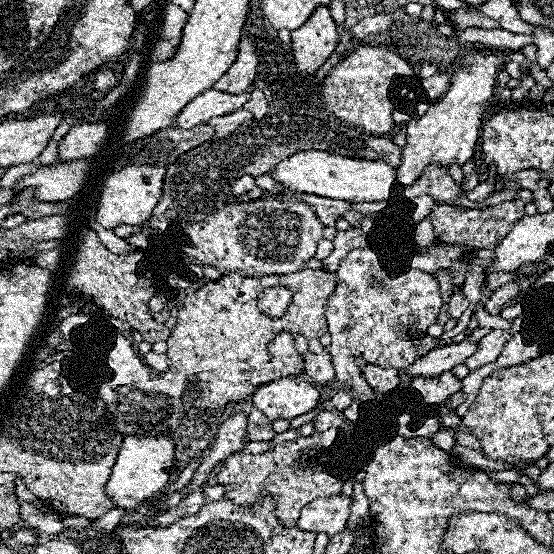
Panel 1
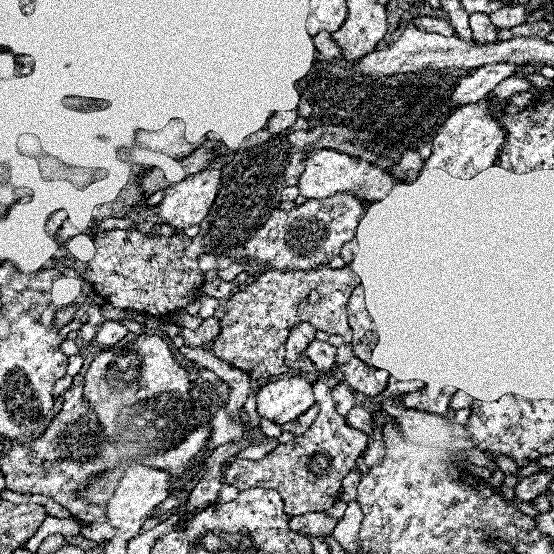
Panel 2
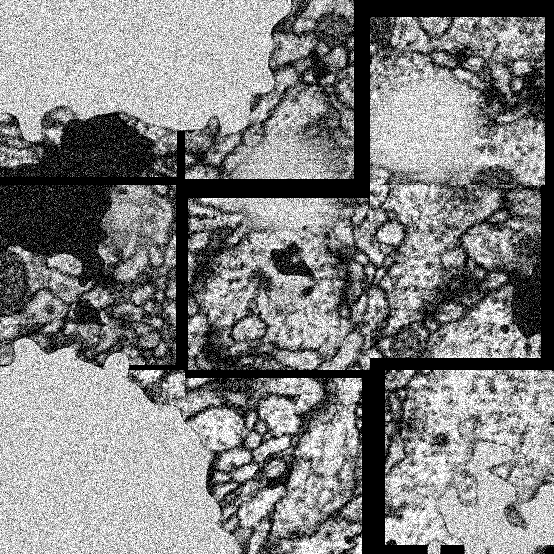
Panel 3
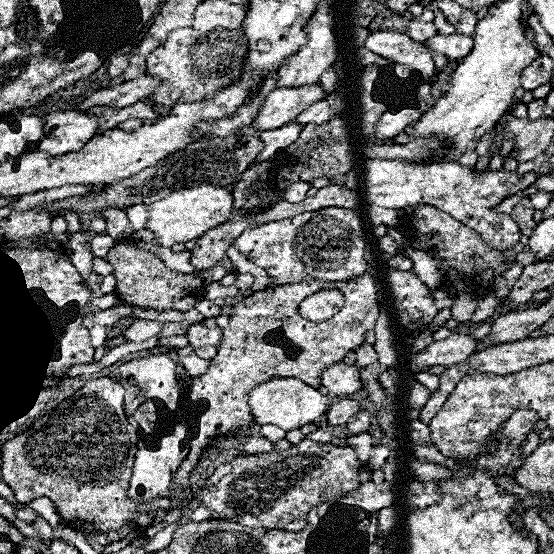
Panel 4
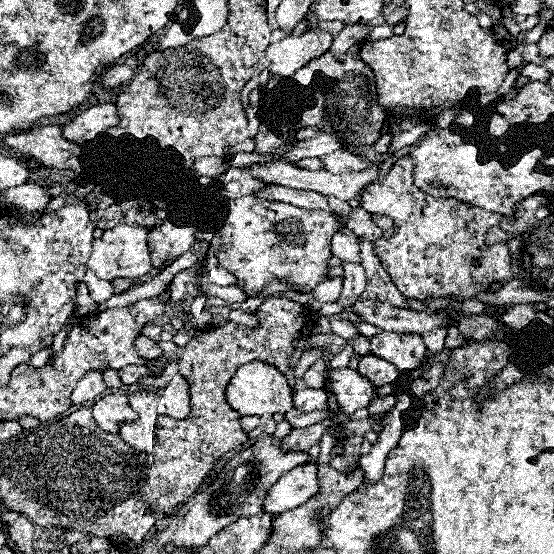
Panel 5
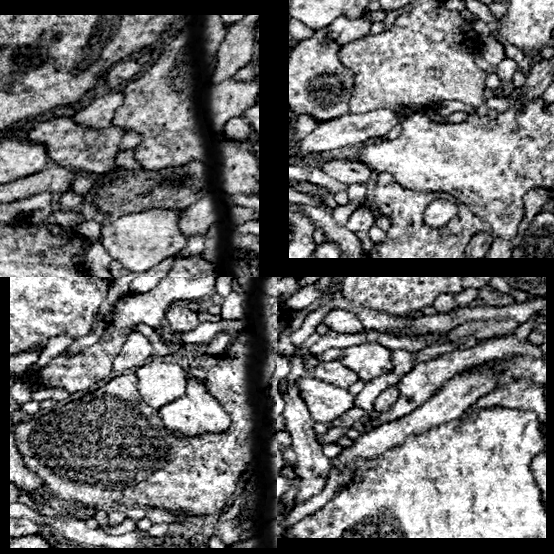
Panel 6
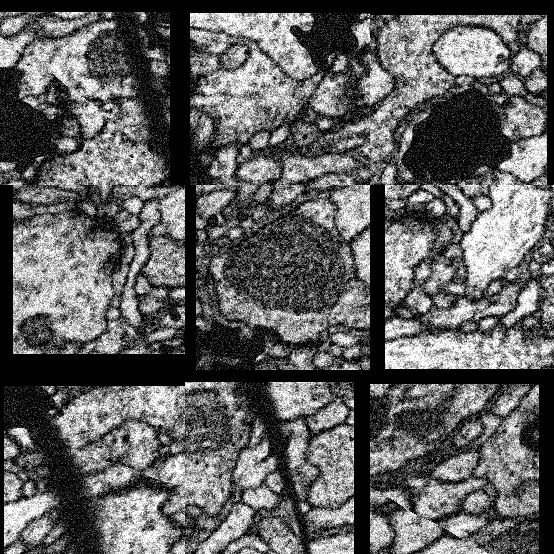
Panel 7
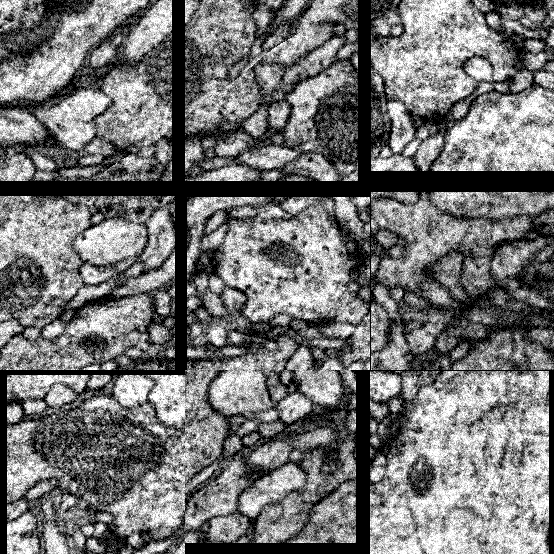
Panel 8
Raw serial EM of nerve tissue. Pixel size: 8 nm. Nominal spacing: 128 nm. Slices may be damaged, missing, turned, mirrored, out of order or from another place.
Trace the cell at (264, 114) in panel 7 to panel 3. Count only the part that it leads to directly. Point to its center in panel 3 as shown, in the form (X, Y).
(436, 217)

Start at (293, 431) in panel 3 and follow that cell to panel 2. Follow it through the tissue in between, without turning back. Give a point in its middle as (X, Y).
(345, 401)

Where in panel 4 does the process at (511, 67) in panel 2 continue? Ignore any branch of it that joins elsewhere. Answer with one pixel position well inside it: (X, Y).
(393, 123)

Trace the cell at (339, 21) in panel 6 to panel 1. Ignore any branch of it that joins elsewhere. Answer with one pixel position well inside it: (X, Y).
(377, 24)

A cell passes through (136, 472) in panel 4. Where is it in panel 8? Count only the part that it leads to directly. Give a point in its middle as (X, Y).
(175, 402)

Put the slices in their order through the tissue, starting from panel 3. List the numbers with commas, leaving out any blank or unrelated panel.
3, 8, 5, 6, 7, 4, 1, 2

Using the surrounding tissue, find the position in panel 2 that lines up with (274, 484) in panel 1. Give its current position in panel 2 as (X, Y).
(269, 490)

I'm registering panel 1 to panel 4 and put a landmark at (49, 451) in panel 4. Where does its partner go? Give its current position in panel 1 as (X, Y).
(21, 434)

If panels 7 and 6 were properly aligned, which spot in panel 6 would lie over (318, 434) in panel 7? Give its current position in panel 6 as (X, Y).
(350, 37)

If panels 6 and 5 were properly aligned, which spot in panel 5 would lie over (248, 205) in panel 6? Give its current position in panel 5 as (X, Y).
(301, 169)

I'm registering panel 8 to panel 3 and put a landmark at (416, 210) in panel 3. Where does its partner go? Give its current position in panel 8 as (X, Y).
(433, 233)

